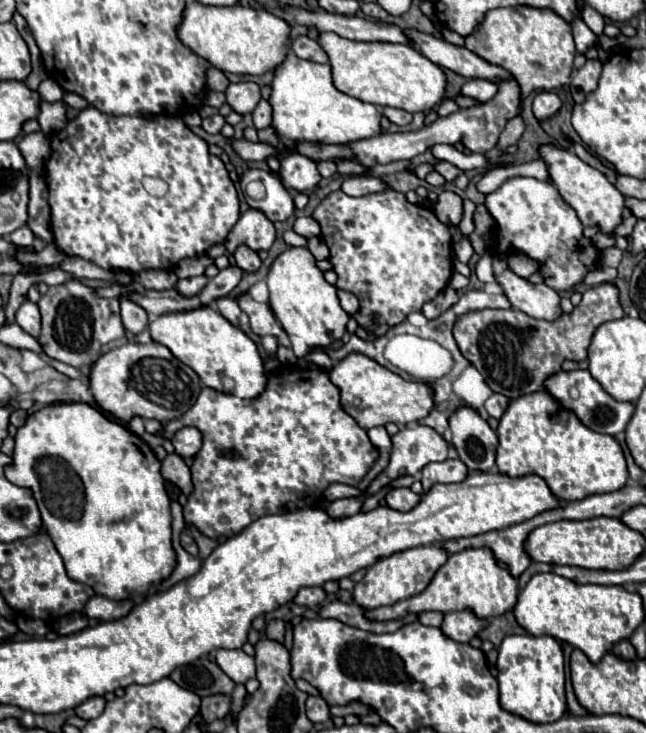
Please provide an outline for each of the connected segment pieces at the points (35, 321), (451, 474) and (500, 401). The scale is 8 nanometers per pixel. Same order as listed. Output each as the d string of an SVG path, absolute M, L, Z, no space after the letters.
M30 300L22 302L22 306L18 308L16 312L16 322L22 330L26 330L30 336L38 336L40 332L40 312L38 312L38 306Z
M442 460L442 462L430 462L422 468L420 472L420 482L424 490L432 488L434 484L450 484L450 482L460 482L468 476L468 468L458 460Z
M492 394L488 400L486 400L486 410L492 418L500 418L504 414L504 410L508 408L508 398L506 396L500 396L500 394Z

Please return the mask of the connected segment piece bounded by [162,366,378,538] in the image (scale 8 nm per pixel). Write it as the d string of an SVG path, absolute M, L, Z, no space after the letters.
M290 366L278 372L278 376L282 382L266 382L264 392L256 396L256 400L236 400L226 392L202 388L196 404L182 418L168 422L162 432L162 438L172 438L174 432L184 426L194 426L202 432L202 448L192 464L194 492L184 506L184 520L210 538L232 538L252 524L252 520L266 514L296 512L300 508L316 506L328 484L342 482L356 486L378 458L378 450L370 444L366 430L342 410L340 390L330 382L328 372L320 368L300 370Z

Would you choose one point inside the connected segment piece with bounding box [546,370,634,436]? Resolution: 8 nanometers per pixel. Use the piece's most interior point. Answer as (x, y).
(593, 405)

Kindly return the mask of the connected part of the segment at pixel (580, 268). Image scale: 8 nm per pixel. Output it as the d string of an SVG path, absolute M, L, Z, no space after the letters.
M510 178L496 192L486 196L486 210L494 218L492 252L494 254L522 254L538 264L538 272L556 292L574 292L584 282L586 274L598 266L598 248L590 240L590 256L584 238L584 224L576 216L576 210L568 206L556 192L552 182L540 182L536 178Z

